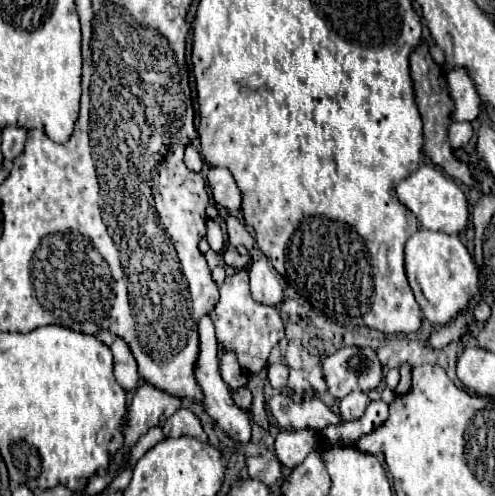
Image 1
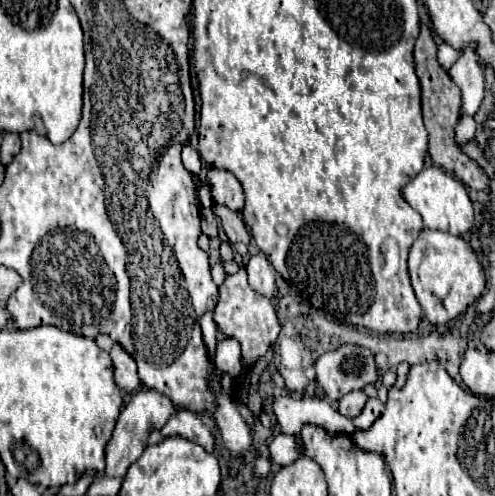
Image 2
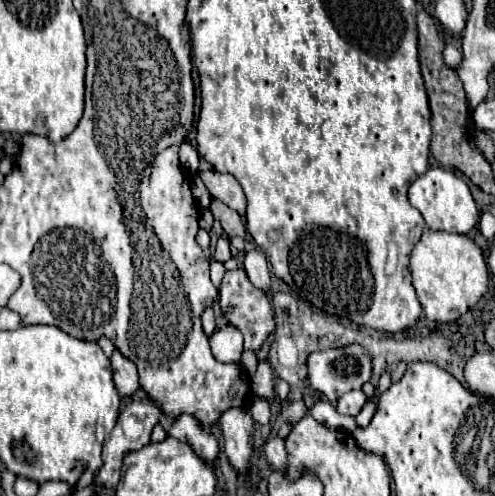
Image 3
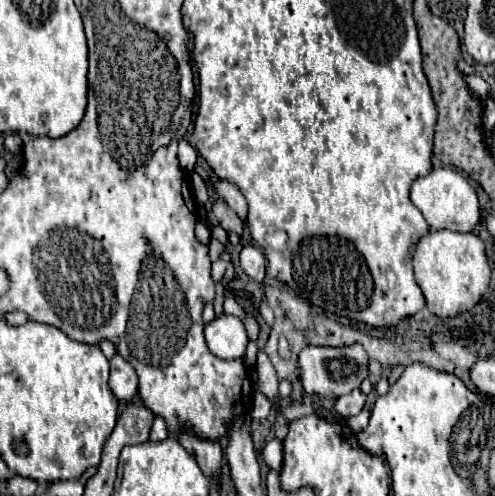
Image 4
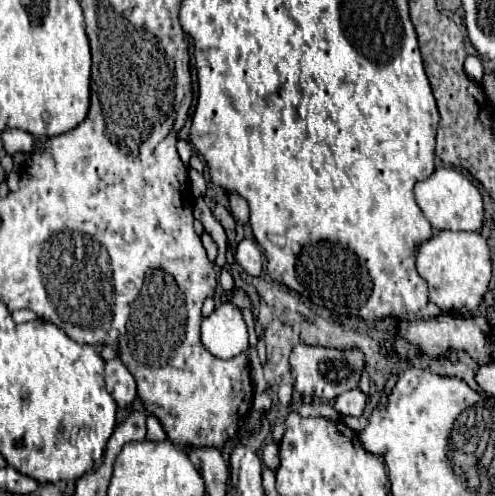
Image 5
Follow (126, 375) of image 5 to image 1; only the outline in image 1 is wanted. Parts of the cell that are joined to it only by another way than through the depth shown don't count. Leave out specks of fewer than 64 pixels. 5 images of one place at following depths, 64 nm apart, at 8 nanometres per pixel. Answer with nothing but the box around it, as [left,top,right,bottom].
[110,338,140,390]

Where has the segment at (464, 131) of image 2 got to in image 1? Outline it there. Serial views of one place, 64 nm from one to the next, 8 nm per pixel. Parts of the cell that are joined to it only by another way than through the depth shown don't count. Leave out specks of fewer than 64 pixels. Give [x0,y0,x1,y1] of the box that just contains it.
[450,122,474,148]

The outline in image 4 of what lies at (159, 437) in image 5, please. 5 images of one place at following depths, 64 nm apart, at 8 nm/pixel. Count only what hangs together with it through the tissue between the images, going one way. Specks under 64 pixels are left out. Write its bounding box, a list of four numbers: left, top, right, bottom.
[150,416,168,442]

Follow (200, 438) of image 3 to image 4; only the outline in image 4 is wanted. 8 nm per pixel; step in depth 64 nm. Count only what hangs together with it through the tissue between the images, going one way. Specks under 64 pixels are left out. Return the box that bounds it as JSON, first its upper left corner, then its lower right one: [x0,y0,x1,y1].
[178,432,222,480]

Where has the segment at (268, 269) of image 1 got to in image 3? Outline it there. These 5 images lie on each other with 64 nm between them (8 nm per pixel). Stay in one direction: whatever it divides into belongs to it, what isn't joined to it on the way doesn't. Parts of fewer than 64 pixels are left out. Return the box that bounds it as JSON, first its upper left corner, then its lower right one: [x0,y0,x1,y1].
[244,250,270,290]

